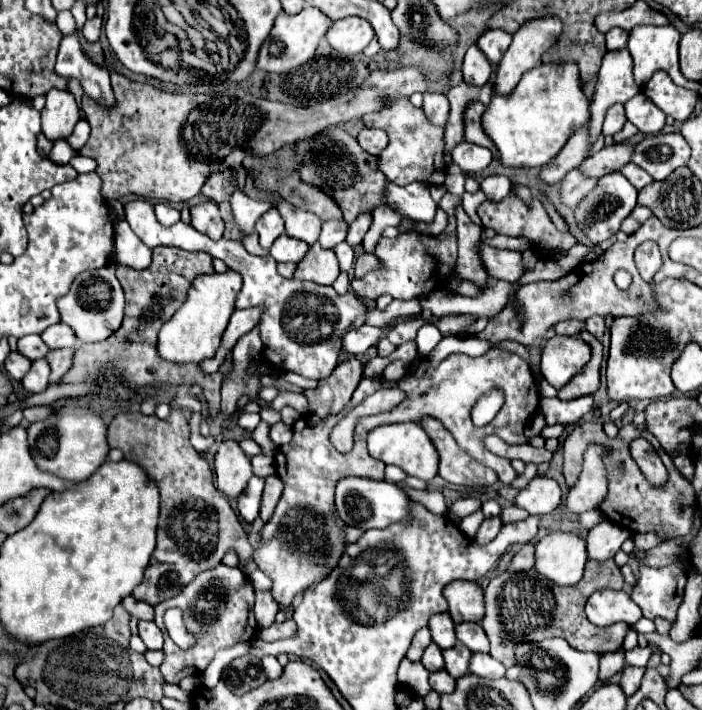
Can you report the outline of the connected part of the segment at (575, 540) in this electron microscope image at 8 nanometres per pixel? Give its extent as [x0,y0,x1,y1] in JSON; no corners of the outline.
[536,531,586,585]

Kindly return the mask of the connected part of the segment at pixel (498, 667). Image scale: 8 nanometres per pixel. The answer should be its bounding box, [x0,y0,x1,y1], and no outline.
[470,653,506,679]

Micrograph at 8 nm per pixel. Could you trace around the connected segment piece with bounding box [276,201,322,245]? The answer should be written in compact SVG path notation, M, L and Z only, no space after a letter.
M280 201L276 207L286 223L286 233L294 239L302 239L308 245L314 245L318 241L320 235L320 227L322 221L318 215L312 215L308 211L302 211L294 205L290 205L288 201Z

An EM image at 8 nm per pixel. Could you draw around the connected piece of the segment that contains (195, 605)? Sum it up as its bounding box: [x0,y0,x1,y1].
[154,563,254,683]

